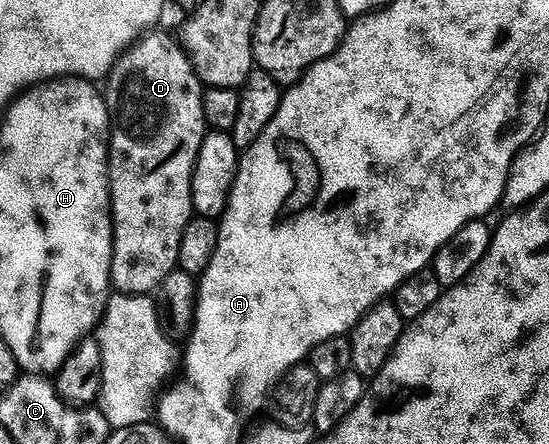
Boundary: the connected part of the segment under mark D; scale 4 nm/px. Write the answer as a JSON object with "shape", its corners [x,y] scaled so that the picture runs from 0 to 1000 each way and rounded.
{"shape":[[[288,70],[262,81],[220,146],[230,182],[222,189],[200,327],[200,450],[208,464],[208,588],[200,626],[206,646],[233,667],[281,662],[324,604],[335,518],[357,486],[350,401],[364,329],[379,304],[368,218],[372,191],[319,83],[315,90]]]}

